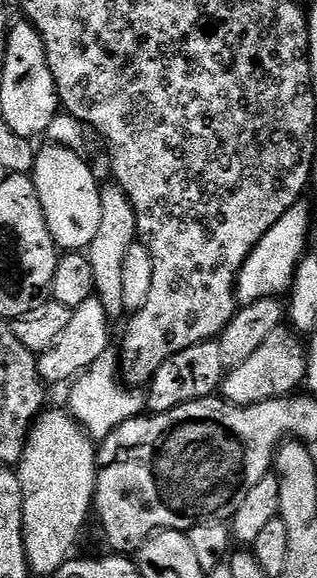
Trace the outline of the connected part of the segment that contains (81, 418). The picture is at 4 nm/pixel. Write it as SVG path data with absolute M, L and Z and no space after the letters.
M111 351L103 353L97 363L93 363L74 378L71 387L69 412L92 439L108 437L117 426L140 416L145 409L144 390L139 387L125 387L116 354Z

